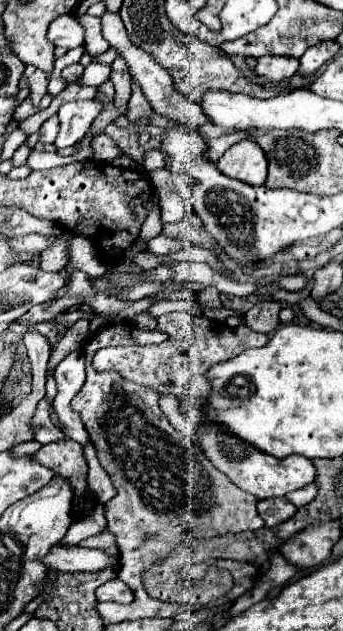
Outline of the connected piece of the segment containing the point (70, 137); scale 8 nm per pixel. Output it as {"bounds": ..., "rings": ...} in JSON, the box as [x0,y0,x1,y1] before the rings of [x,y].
{"bounds":[55,98,103,148],"rings":[[[99,98],[63,104],[57,112],[58,119],[61,121],[61,130],[55,140],[55,146],[67,148],[77,144],[87,134],[91,122],[97,118],[101,110],[103,110],[103,102]]]}

